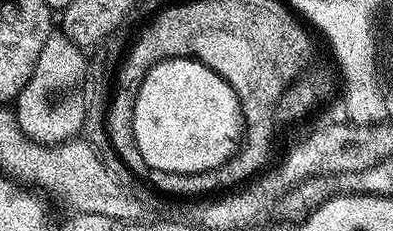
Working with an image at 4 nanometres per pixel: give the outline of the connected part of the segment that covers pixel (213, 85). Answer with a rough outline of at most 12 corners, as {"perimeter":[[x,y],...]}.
{"perimeter":[[190,57],[159,61],[130,105],[148,169],[217,169],[240,103]]}

